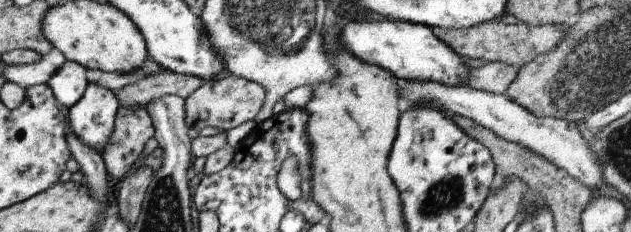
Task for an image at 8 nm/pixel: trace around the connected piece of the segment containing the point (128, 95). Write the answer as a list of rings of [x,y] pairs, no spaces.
[[[161,71],[159,74],[142,78],[139,82],[123,87],[115,94],[121,106],[145,107],[153,99],[165,95],[179,95],[187,98],[199,87],[202,87],[204,83],[206,81],[196,76]]]

